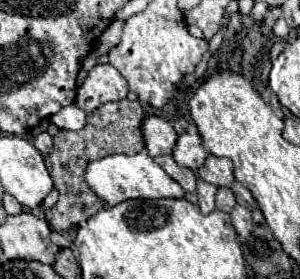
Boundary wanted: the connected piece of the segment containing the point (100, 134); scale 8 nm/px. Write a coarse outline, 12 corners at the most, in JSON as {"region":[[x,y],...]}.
{"region":[[107,102],[79,130],[61,130],[47,156],[59,190],[49,224],[81,226],[101,200],[89,162],[143,148],[139,102]]}

